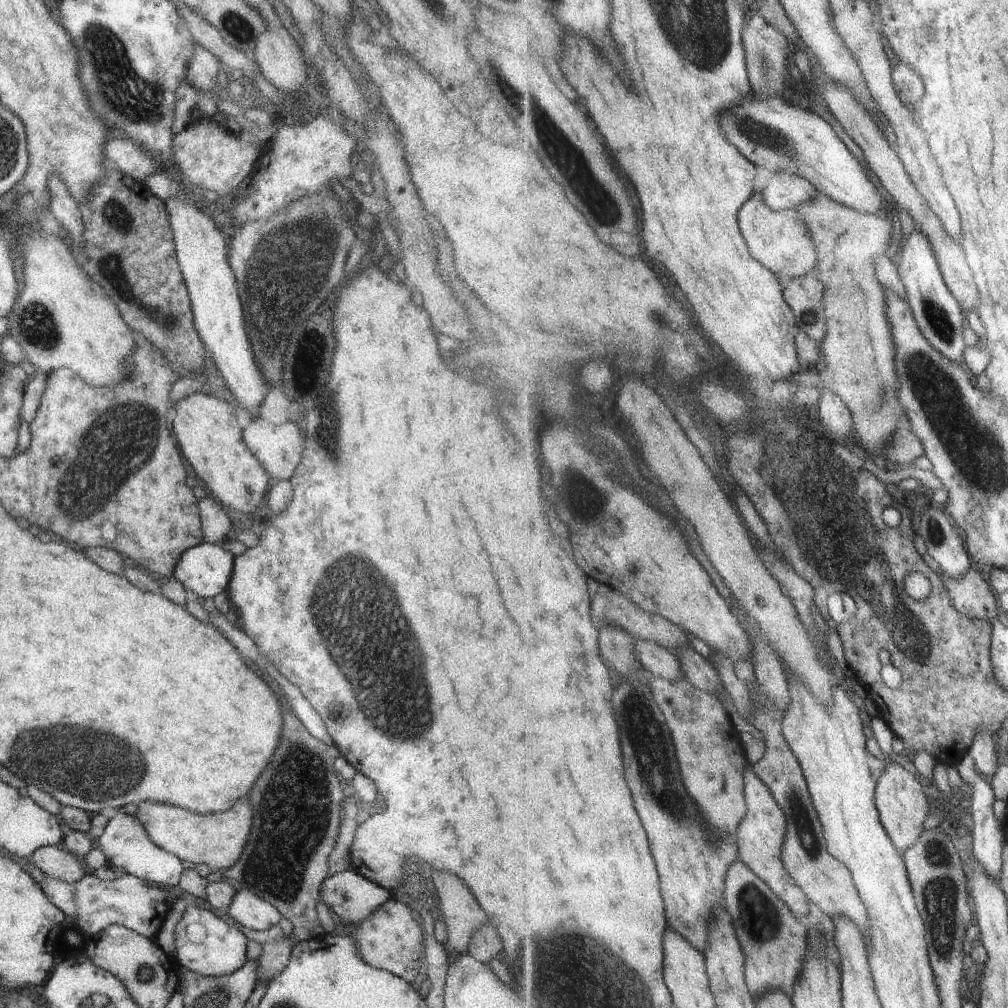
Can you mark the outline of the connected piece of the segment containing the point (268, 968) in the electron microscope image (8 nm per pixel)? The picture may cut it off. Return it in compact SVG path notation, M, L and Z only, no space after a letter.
M286 932L278 941L268 941L262 945L262 952L257 958L256 984L274 980L289 964L293 950L290 937L294 936Z

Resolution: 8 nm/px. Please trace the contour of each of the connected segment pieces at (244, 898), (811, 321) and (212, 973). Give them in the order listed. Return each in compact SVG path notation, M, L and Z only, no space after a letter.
M238 888L233 896L227 915L241 926L258 931L268 930L284 922L280 912L272 904L242 888Z
M794 278L786 290L786 296L800 320L800 328L822 344L828 334L824 312L824 284L816 278Z
M189 904L184 916L176 925L175 964L207 977L228 976L246 964L248 941L246 935L237 927L226 923L223 918L218 916L218 913Z

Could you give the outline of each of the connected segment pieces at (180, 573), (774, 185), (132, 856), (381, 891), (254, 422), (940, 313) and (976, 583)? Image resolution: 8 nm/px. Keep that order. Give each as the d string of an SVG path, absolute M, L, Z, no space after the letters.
M202 543L198 546L189 548L178 560L174 569L174 578L182 584L188 591L198 594L198 596L209 604L211 600L225 592L232 576L232 566L234 566L234 555L230 551L222 549L216 544Z
M780 172L780 174L774 174L772 182L764 192L764 198L768 200L768 204L772 204L772 208L780 212L788 208L800 208L802 204L810 202L812 198L816 198L816 188L810 180L798 174Z
M120 810L108 821L104 833L96 838L95 845L102 849L111 866L123 868L126 873L136 875L146 882L154 882L158 886L178 884L180 874L185 870L180 858L152 844L137 817L122 813Z
M352 868L330 874L320 884L320 900L346 924L362 922L392 898L392 893L361 874L356 874Z
M237 406L235 414L239 420L240 428L242 428L244 444L258 459L258 462L262 464L262 468L268 474L271 482L290 480L302 460L305 438L301 427L293 420L279 425L270 424L270 422L266 422L263 418L250 416L240 406Z
M914 221L913 232L907 237L903 252L896 258L902 275L902 282L908 290L908 301L915 312L919 327L923 329L924 336L932 341L940 352L943 352L956 362L966 363L966 350L968 350L966 328L967 317L963 304L951 291L945 279L943 268L940 268L940 261L936 256L935 244L922 232L920 224Z
M974 566L961 580L945 573L942 575L961 613L972 619L991 622L1000 616L1003 609L999 604L999 593L990 583L987 571Z

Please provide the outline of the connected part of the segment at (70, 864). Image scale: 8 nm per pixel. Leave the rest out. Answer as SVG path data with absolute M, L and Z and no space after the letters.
M42 847L36 849L29 860L45 875L73 883L79 881L84 874L84 866L73 854L64 848Z

